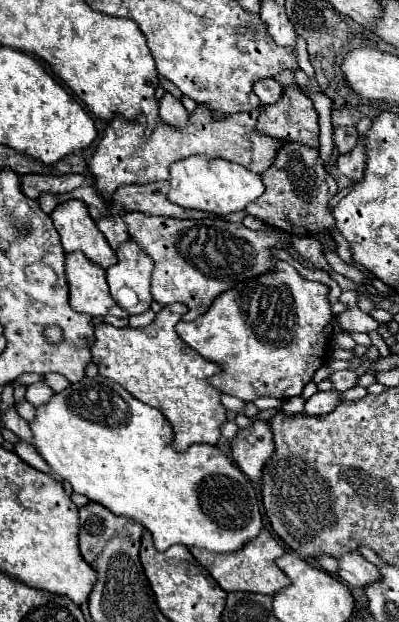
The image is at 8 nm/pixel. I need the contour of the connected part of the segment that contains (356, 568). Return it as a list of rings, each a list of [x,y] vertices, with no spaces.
[[[348,551],[336,557],[338,561],[338,577],[352,587],[366,587],[368,583],[378,581],[380,573],[376,565],[366,561],[358,551]]]

